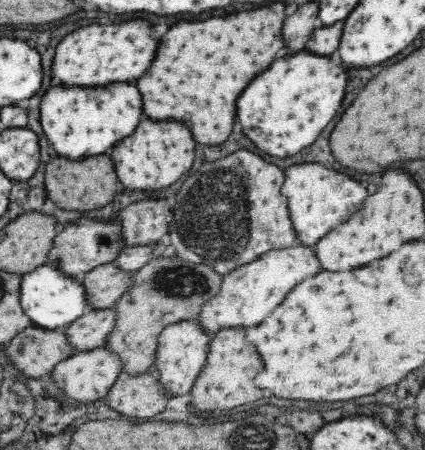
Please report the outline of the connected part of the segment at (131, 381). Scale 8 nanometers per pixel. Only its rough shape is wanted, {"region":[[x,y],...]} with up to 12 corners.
{"region":[[154,367],[136,377],[120,372],[105,395],[122,417],[164,411]]}

